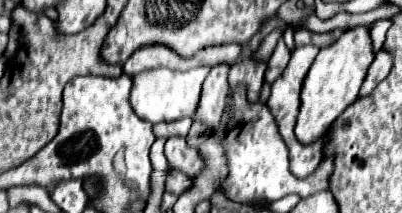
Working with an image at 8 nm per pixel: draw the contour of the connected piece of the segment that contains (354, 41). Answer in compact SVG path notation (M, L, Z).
M357 26L347 30L335 44L323 48L315 62L309 68L309 74L303 80L301 88L301 108L295 124L295 136L301 144L313 144L329 130L331 122L341 116L341 112L357 100L361 82L367 74L367 68L373 62L373 48L367 26Z

